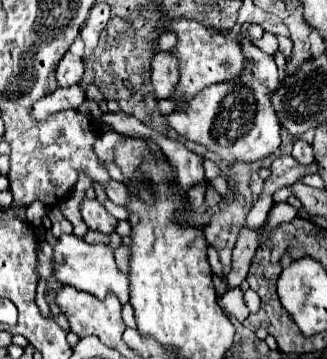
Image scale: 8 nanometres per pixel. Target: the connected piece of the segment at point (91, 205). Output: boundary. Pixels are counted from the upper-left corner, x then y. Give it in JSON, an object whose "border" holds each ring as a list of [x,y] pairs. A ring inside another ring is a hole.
{"border":[[[86,200],[80,204],[82,218],[90,230],[100,230],[104,234],[112,234],[116,230],[118,220],[106,212],[106,208],[98,200]]]}

